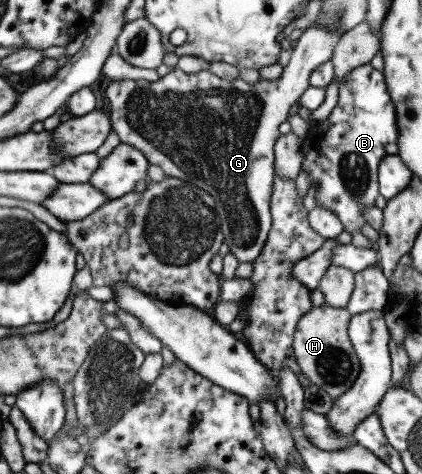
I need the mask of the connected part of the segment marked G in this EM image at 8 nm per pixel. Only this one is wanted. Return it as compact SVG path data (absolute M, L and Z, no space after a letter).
M312 25L302 32L291 49L288 64L273 80L260 78L252 85L240 78L228 81L208 71L183 73L175 67L152 82L141 79L110 81L104 91L110 107L110 126L118 135L119 143L136 148L149 164L158 165L165 176L195 185L213 197L223 242L238 262L251 262L257 257L270 229L273 145L281 135L278 127L288 120L288 109L309 86L310 73L331 59L334 44L342 35L339 30L326 32L323 27Z

